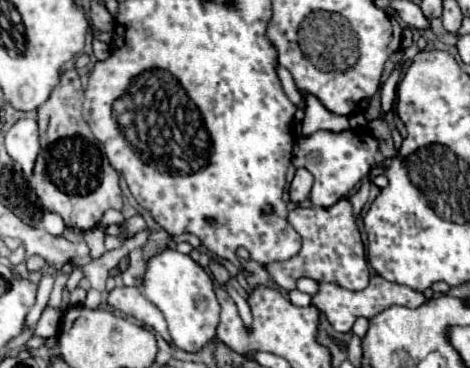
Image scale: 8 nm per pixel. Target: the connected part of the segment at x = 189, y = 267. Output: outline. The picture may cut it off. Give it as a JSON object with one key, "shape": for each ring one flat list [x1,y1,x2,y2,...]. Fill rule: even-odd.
{"shape":[[165,250,153,256,145,268,143,294,163,312,169,334,177,348,185,352,199,352,215,338,215,330,219,324,219,302,215,298,213,280,187,254]]}

